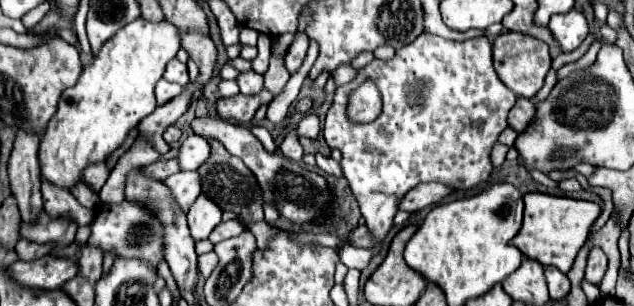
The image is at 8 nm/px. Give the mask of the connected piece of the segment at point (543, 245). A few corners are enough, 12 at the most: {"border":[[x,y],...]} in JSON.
{"border":[[527,193],[511,243],[567,273],[601,207]]}

